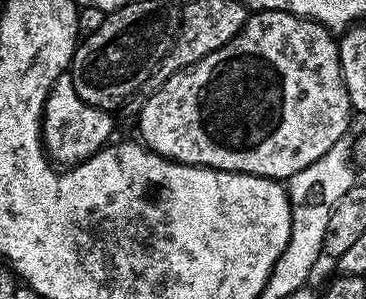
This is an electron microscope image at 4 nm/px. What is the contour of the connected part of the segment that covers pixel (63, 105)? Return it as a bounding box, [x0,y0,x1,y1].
[41,73,114,168]

